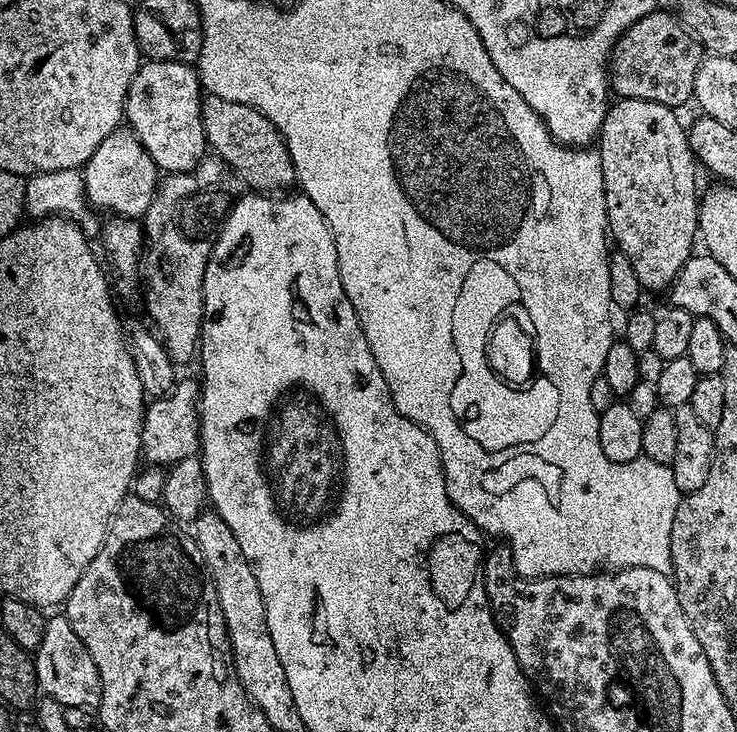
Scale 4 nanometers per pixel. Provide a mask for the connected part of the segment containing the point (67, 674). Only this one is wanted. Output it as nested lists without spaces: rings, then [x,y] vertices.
[[[63,614],[49,615],[44,622],[42,642],[34,653],[36,662],[36,681],[40,684],[40,692],[45,697],[56,699],[65,709],[92,708],[99,709],[102,698],[102,682],[98,678],[98,666],[94,666],[94,658],[90,658],[90,650],[82,646],[82,638],[74,634],[74,626],[70,626],[68,617]]]

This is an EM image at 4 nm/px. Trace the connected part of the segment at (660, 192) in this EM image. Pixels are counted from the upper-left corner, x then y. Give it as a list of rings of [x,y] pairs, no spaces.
[[[620,98],[605,114],[598,137],[608,230],[620,253],[630,258],[630,266],[634,266],[634,274],[638,274],[638,282],[644,290],[667,289],[678,270],[682,270],[688,257],[693,255],[692,239],[696,240],[698,236],[698,161],[688,141],[685,125],[680,125],[676,115],[677,109],[668,108],[665,104]]]

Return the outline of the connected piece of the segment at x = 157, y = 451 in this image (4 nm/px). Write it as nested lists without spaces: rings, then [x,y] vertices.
[[[177,379],[172,391],[157,396],[145,407],[142,426],[143,459],[149,465],[171,466],[182,458],[197,455],[200,450],[200,386],[195,379]]]

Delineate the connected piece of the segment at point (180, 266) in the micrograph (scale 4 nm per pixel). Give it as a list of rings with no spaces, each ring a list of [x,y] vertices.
[[[213,152],[205,153],[191,172],[172,172],[161,177],[157,183],[156,194],[153,196],[151,205],[142,217],[142,231],[146,245],[142,252],[142,268],[146,273],[146,280],[148,276],[148,316],[153,320],[151,323],[163,343],[166,354],[177,366],[188,364],[191,360],[193,363],[198,352],[200,326],[204,322],[202,282],[204,281],[204,271],[208,265],[210,251],[210,244],[207,239],[204,241],[204,238],[187,236],[181,230],[178,221],[178,205],[201,190],[221,185],[218,183],[230,173],[231,168],[221,155]]]

